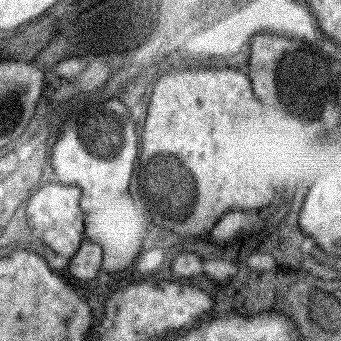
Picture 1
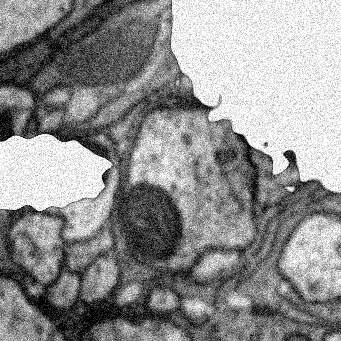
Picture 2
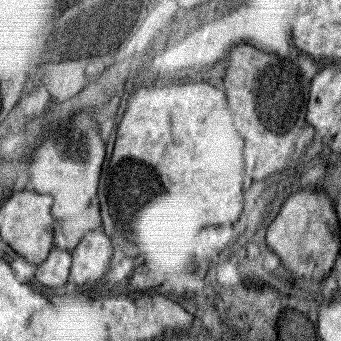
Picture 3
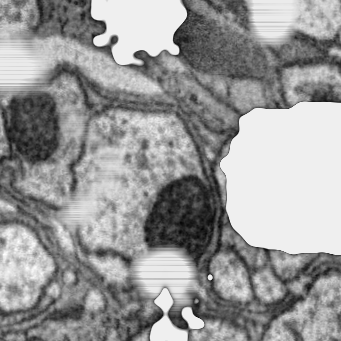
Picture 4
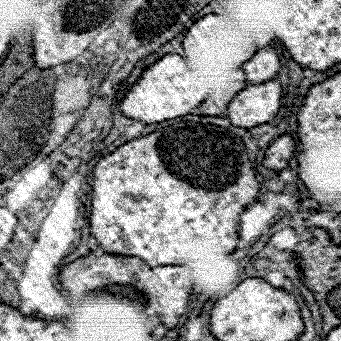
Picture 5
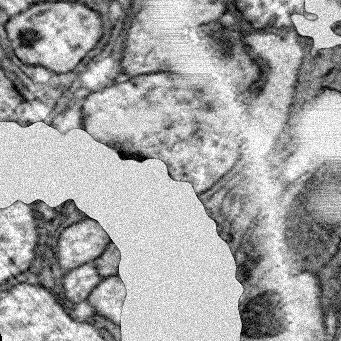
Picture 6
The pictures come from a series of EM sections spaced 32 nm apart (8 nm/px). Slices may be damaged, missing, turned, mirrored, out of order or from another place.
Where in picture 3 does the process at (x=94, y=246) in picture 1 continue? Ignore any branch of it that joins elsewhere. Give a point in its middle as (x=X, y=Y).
(x=54, y=273)

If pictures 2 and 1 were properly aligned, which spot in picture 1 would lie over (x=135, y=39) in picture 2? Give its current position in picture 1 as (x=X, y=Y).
(x=143, y=7)

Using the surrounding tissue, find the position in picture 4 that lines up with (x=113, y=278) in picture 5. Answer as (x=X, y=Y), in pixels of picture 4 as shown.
(x=61, y=129)

